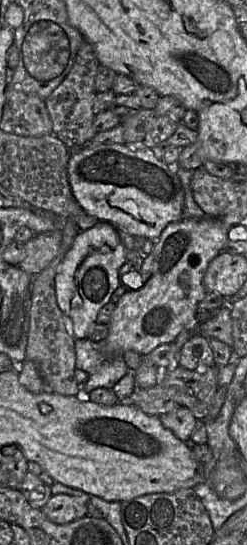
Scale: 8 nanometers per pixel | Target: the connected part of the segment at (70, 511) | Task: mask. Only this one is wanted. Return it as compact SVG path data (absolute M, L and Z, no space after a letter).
M55 494L41 508L43 514L56 524L67 524L89 515L90 504L68 494Z

